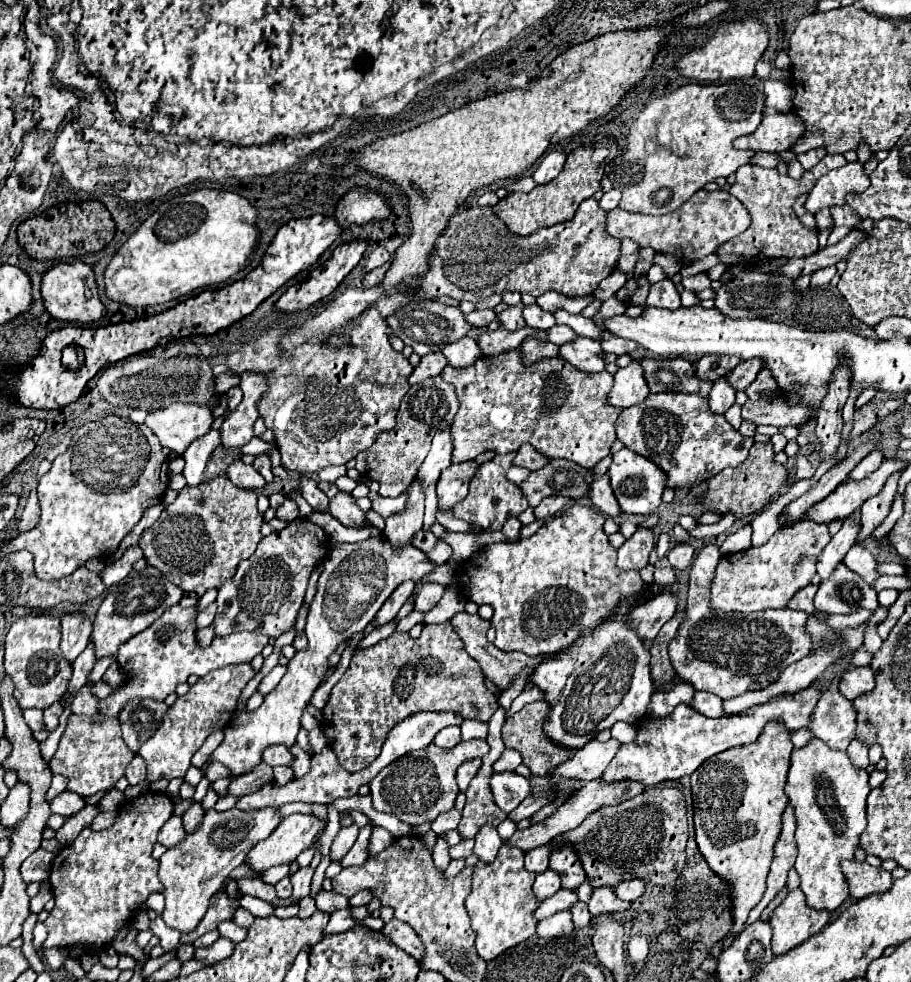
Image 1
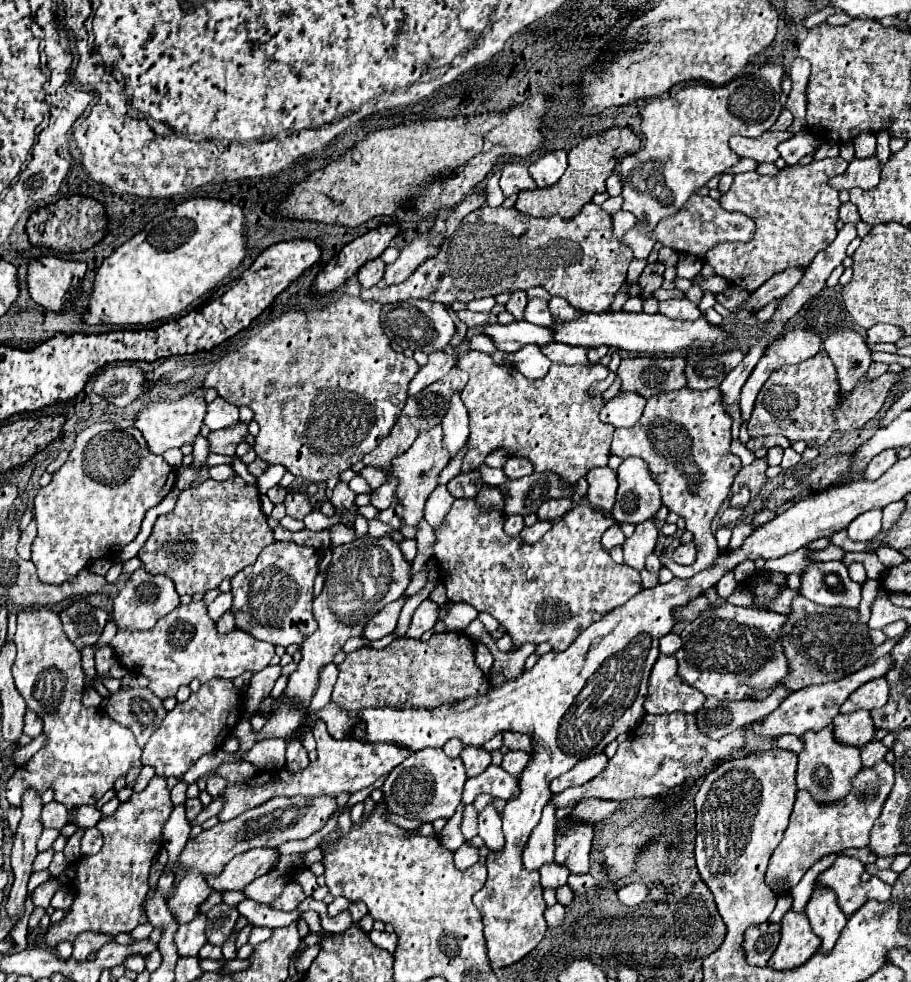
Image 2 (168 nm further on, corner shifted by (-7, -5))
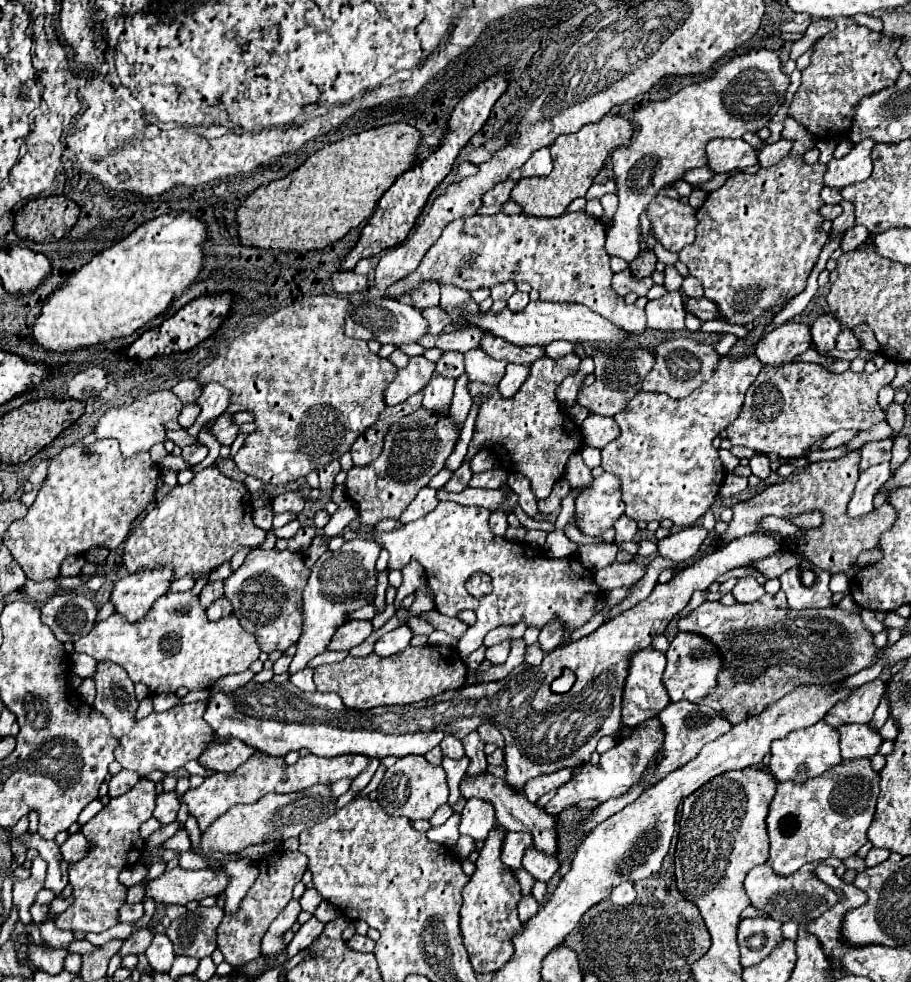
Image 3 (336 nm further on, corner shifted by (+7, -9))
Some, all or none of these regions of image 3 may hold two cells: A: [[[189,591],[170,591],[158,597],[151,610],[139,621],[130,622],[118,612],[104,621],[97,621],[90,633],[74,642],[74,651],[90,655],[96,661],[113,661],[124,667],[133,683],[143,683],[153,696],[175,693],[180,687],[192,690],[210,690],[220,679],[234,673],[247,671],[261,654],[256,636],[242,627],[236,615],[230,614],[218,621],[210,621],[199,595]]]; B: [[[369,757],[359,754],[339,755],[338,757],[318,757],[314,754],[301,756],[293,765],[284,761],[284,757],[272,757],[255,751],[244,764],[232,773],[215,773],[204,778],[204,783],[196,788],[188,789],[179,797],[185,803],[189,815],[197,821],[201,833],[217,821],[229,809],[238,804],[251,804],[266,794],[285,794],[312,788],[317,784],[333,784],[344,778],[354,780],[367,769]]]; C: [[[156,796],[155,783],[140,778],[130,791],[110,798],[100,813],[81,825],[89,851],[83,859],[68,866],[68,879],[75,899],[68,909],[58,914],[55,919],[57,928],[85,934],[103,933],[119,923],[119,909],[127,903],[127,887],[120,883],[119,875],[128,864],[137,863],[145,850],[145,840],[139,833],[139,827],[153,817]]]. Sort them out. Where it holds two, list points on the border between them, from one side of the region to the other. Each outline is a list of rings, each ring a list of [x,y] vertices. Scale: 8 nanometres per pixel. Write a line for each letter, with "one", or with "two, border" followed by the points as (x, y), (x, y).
A: one
B: one
C: one

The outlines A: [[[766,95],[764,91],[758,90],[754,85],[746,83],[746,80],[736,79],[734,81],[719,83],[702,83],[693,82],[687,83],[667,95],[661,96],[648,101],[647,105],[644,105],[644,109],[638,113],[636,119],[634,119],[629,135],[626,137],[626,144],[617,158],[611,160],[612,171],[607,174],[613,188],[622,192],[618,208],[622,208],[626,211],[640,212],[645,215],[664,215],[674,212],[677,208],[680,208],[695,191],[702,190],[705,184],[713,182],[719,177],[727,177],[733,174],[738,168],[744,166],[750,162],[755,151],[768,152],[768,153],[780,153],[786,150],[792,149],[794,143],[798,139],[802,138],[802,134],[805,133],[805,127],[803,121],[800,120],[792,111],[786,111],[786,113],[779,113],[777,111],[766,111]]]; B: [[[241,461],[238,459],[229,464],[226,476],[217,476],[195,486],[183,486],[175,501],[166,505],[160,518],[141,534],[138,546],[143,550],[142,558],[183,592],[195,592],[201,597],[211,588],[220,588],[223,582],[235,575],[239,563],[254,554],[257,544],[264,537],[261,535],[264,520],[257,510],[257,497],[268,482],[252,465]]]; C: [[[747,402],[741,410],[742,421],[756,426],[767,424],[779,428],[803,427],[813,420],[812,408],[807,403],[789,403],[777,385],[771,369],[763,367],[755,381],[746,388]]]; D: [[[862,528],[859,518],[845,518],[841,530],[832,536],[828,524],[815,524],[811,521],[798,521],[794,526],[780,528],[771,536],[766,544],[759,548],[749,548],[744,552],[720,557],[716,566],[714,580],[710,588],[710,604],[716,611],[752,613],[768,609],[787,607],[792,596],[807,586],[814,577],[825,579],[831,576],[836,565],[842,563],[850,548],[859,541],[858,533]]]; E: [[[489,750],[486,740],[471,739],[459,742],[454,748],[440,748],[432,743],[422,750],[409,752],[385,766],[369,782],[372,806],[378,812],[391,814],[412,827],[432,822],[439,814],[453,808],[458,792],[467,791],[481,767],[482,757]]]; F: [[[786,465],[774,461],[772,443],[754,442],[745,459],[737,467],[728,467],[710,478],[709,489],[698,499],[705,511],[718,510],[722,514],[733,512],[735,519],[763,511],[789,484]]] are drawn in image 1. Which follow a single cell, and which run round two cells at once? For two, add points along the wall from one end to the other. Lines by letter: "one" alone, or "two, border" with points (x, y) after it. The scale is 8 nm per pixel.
A: two, border (765, 110), (757, 127), (748, 134), (740, 135), (732, 143), (735, 147), (754, 151)
B: two, border (225, 477), (239, 487), (254, 489), (258, 492)
C: one
D: two, border (832, 536), (814, 559), (815, 573), (817, 575)
E: two, border (481, 757), (466, 759), (456, 768), (455, 779), (460, 791)
F: one

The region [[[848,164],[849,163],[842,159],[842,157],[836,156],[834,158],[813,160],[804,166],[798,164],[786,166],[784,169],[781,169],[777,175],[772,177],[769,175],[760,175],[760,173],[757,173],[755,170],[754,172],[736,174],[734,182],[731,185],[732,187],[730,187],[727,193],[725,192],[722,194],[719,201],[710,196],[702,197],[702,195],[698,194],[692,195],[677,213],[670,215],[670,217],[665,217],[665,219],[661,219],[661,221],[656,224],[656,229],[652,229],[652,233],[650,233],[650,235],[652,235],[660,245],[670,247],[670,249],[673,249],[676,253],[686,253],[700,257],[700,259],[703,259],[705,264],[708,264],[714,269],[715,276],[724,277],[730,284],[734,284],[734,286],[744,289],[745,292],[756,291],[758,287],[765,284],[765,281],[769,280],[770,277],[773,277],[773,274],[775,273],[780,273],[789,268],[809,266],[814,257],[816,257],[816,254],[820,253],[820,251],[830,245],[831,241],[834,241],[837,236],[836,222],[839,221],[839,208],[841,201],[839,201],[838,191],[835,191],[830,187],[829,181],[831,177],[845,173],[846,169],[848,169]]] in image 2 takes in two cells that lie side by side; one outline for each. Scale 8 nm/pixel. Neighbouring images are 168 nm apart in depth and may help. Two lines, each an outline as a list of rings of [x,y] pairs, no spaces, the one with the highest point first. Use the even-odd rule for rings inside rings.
[[[842,157],[813,160],[807,165],[794,164],[781,169],[777,175],[760,175],[757,171],[736,174],[732,187],[723,193],[719,205],[730,212],[741,212],[753,217],[756,233],[751,241],[746,243],[724,242],[711,247],[703,258],[703,262],[714,269],[715,276],[724,277],[730,284],[742,288],[745,292],[753,292],[765,284],[773,274],[789,268],[807,267],[816,254],[820,253],[837,236],[836,222],[839,221],[838,191],[830,187],[831,177],[846,172],[848,164]]]
[[[692,195],[686,204],[674,215],[661,219],[652,229],[652,237],[664,247],[670,247],[676,253],[696,255],[703,259],[706,252],[724,242],[746,243],[751,241],[756,233],[756,225],[753,217],[741,212],[730,212],[719,205],[719,201],[710,196]]]

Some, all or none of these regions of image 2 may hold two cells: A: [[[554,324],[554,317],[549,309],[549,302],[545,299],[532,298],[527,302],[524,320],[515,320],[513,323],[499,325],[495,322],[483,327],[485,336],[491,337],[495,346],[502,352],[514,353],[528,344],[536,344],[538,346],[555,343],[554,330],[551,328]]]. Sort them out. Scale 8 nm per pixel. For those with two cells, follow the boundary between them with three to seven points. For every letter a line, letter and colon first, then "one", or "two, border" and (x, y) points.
A: two, border (524, 320), (537, 324), (550, 328)

